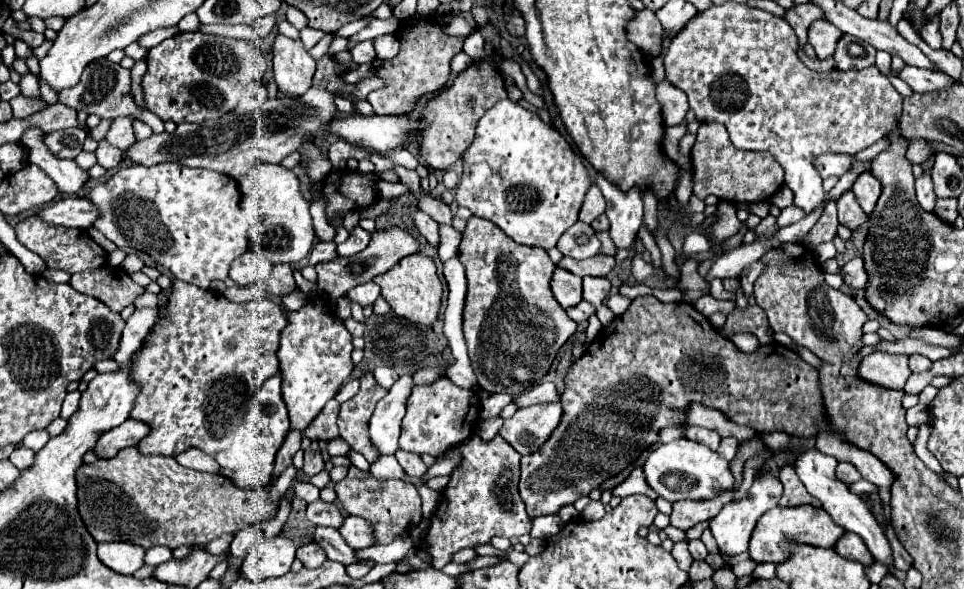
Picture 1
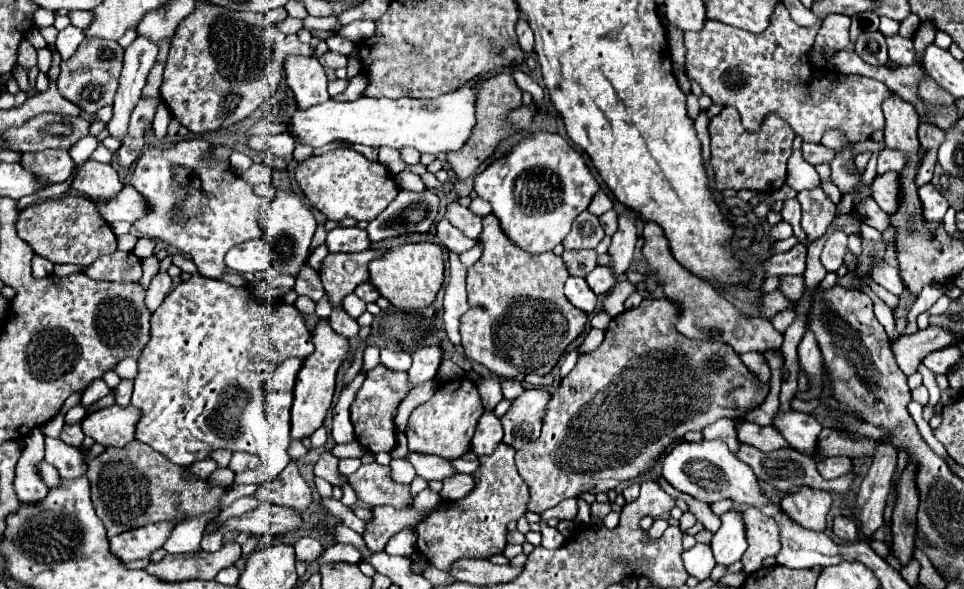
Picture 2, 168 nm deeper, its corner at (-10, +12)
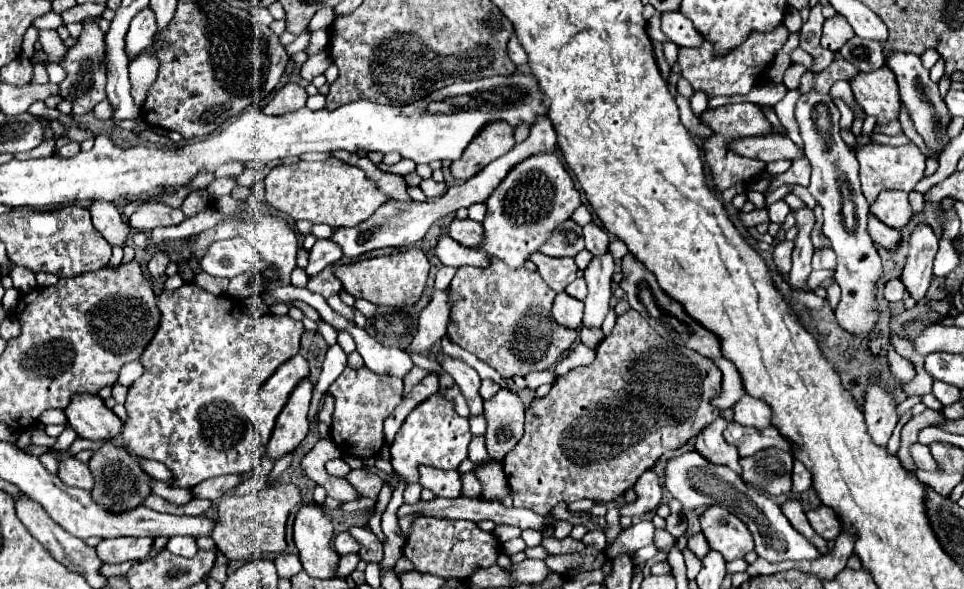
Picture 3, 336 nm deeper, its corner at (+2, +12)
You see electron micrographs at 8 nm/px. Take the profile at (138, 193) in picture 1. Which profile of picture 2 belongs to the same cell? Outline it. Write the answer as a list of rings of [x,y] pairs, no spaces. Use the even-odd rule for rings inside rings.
[[[185,139],[185,141],[171,145],[169,149],[147,149],[137,159],[129,185],[133,185],[149,205],[149,213],[145,217],[137,219],[133,223],[133,229],[151,239],[161,239],[169,247],[185,253],[189,259],[193,259],[193,263],[197,265],[197,271],[203,273],[205,277],[221,279],[223,273],[227,271],[227,265],[225,265],[227,251],[243,241],[261,237],[261,229],[259,229],[257,221],[259,221],[259,215],[263,213],[263,209],[267,209],[269,199],[255,195],[253,187],[231,169],[229,161],[215,159],[211,143],[207,139]],[[175,167],[189,169],[185,183],[179,183],[175,179],[175,171],[173,171]]]

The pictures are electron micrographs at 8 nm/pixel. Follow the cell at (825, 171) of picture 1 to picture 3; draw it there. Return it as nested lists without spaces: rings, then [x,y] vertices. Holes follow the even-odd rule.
[[[759,135],[759,137],[743,137],[729,143],[729,149],[741,157],[759,159],[759,161],[779,161],[779,159],[797,159],[803,155],[801,149],[787,135]]]

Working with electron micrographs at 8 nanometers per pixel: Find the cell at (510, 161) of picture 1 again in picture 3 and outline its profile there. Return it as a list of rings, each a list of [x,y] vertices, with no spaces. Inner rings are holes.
[[[539,153],[511,169],[485,205],[487,215],[483,221],[485,233],[481,249],[487,249],[487,253],[503,261],[509,269],[519,269],[527,257],[543,245],[543,239],[551,235],[551,229],[571,217],[581,205],[581,199],[559,157],[555,153]]]

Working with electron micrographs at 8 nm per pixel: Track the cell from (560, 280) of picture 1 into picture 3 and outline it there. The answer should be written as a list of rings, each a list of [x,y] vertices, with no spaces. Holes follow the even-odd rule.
[[[559,293],[553,303],[553,319],[567,329],[579,329],[583,319],[583,301],[567,297],[567,293]]]

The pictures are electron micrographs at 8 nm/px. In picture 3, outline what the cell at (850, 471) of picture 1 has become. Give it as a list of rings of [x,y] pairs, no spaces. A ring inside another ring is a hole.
[[[795,461],[791,479],[793,479],[793,487],[791,487],[793,493],[801,493],[801,491],[807,491],[811,487],[811,475],[807,473],[807,467],[801,461]]]

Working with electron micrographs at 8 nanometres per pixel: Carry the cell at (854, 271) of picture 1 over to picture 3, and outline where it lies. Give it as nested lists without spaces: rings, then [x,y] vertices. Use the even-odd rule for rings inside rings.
[[[891,279],[887,281],[885,289],[883,289],[883,295],[887,301],[901,301],[903,299],[903,293],[905,293],[905,285],[901,279]]]

